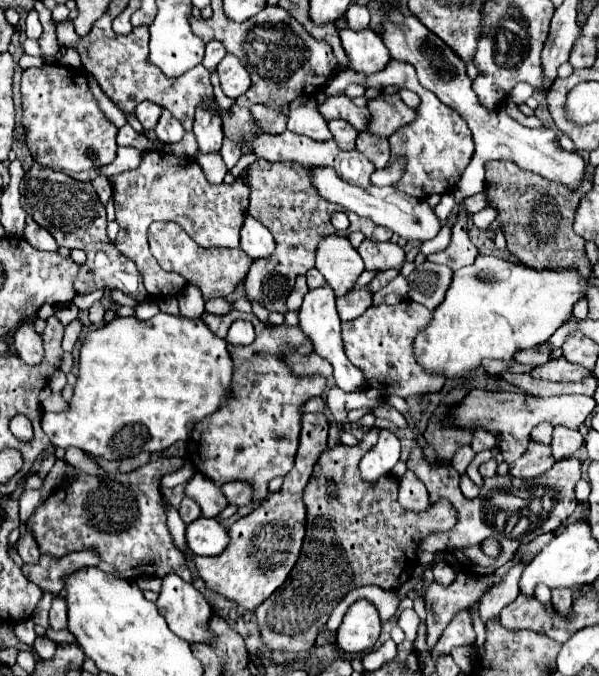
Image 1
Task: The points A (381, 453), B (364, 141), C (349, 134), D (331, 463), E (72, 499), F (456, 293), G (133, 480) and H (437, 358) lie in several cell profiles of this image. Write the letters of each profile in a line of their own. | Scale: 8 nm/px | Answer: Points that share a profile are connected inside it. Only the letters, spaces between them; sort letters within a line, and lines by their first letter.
A
B
C
D
E G
F H

